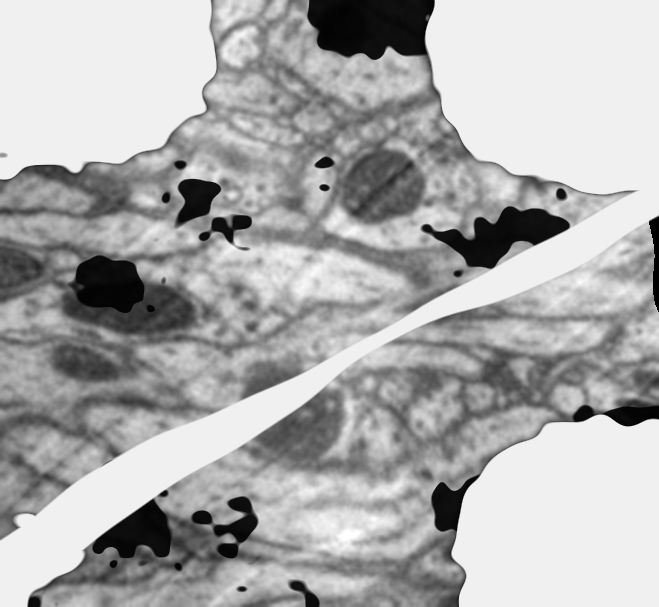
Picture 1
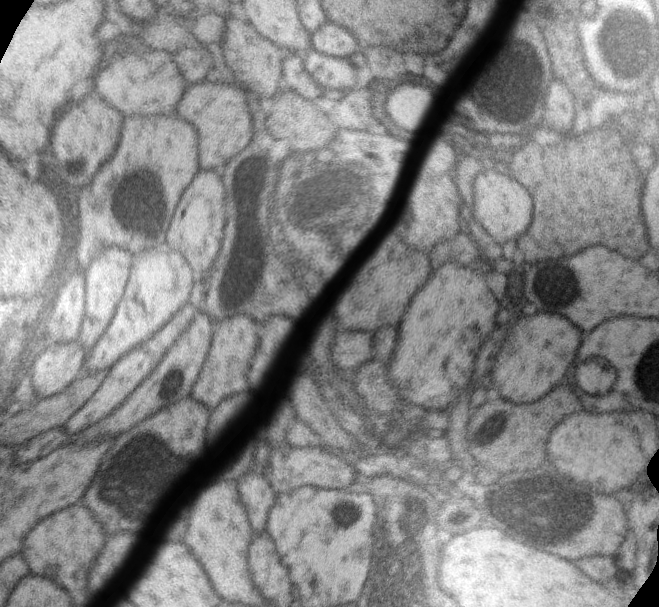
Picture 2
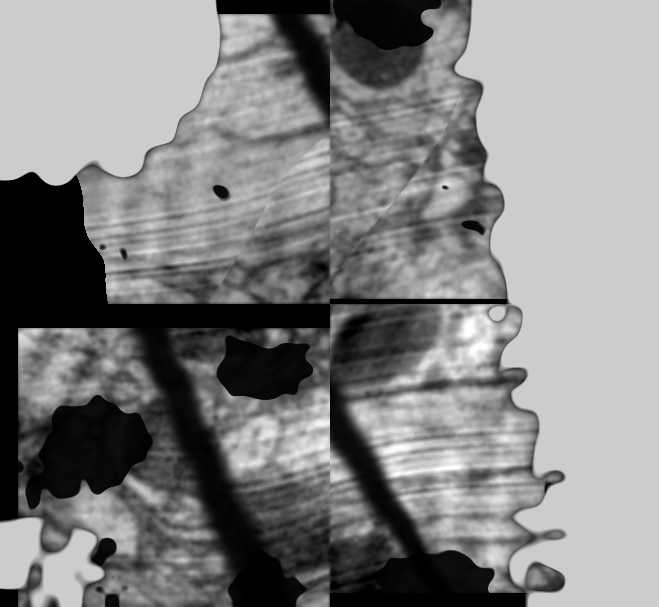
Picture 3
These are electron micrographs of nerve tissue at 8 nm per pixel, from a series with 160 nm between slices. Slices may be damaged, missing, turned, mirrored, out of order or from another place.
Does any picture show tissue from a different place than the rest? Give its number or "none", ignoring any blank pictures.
2

